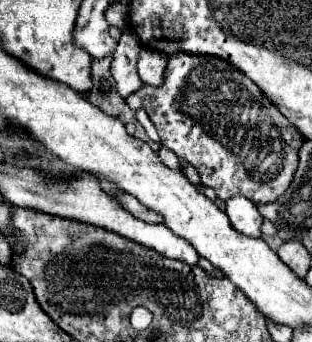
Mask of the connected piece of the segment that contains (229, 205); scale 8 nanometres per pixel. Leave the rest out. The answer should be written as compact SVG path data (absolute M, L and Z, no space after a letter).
M233 197L225 201L225 213L231 221L231 225L249 237L259 237L261 235L261 215L255 207L255 203L251 203L245 197Z

